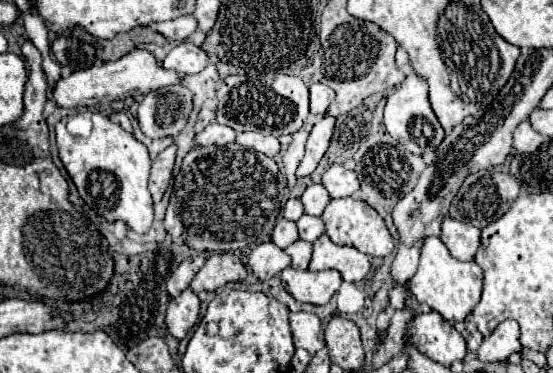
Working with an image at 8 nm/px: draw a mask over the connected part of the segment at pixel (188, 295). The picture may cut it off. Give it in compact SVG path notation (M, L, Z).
M185 289L179 297L169 301L165 323L169 333L181 341L187 335L187 331L197 323L197 317L199 317L199 299L191 289Z

